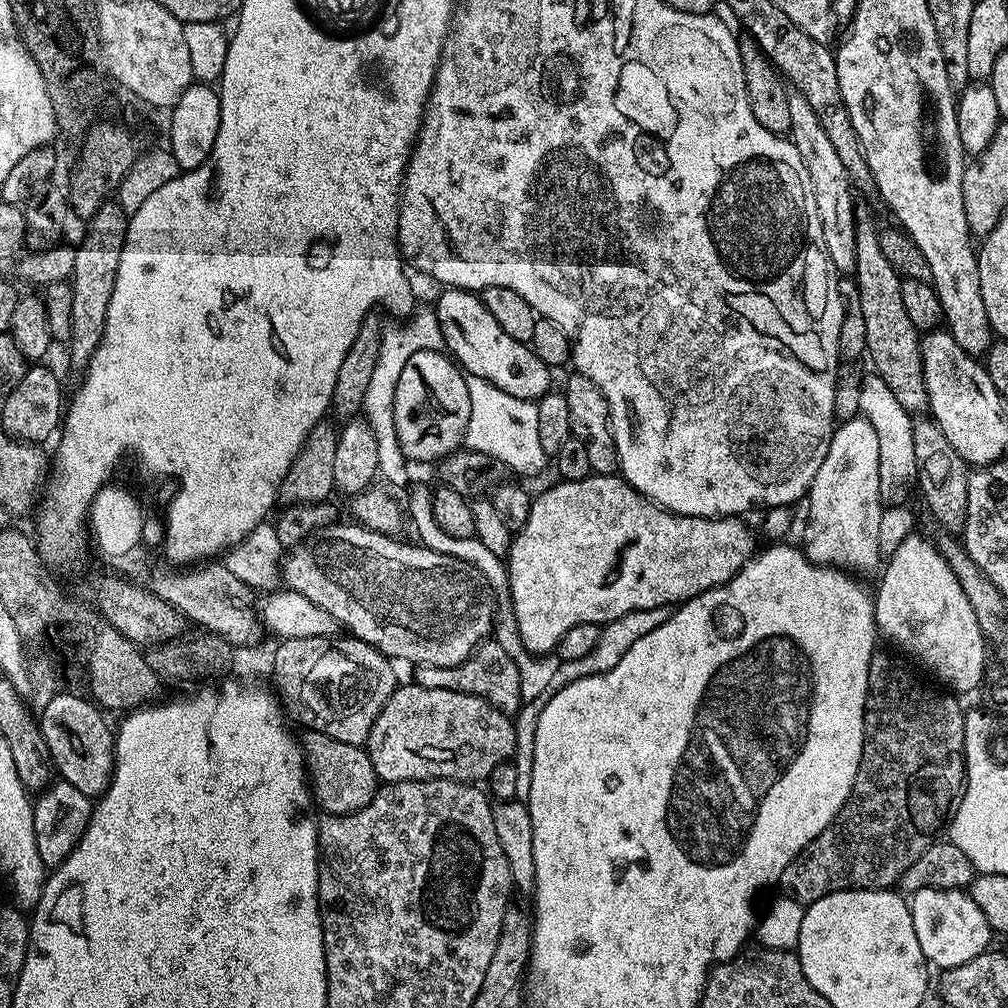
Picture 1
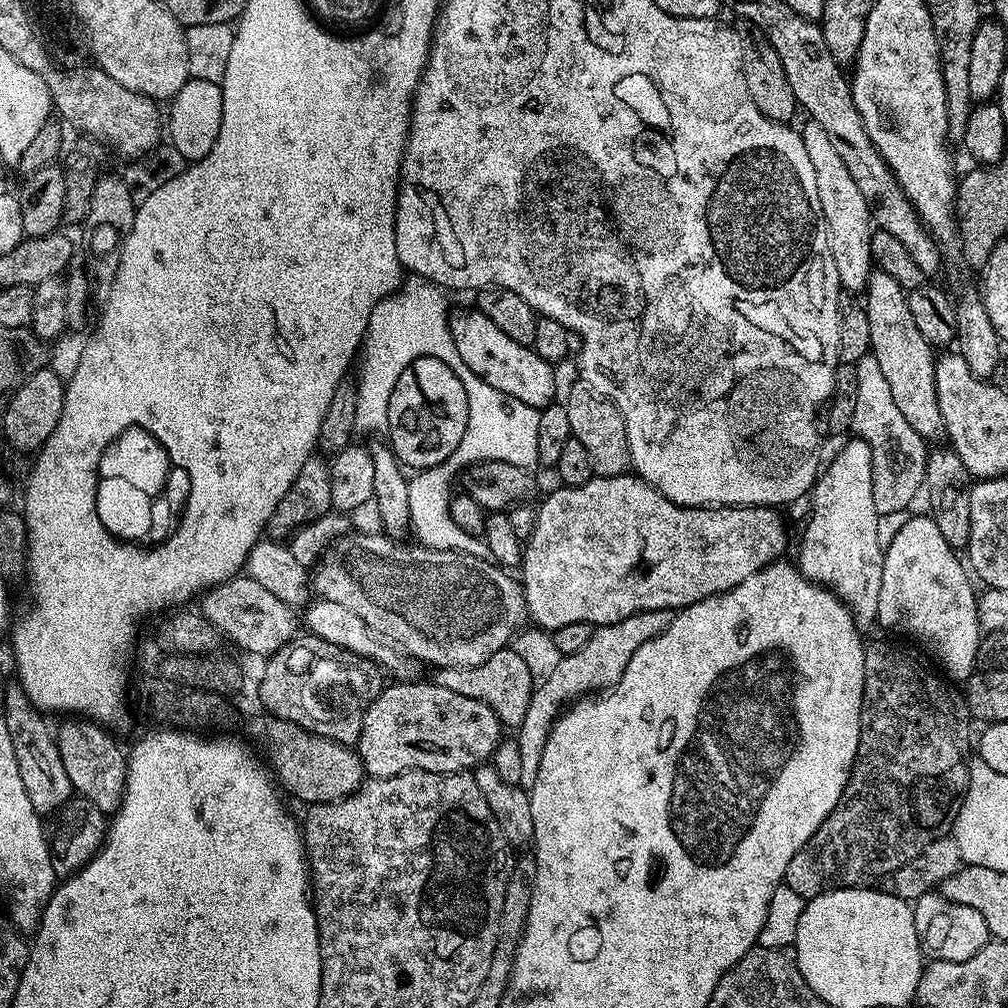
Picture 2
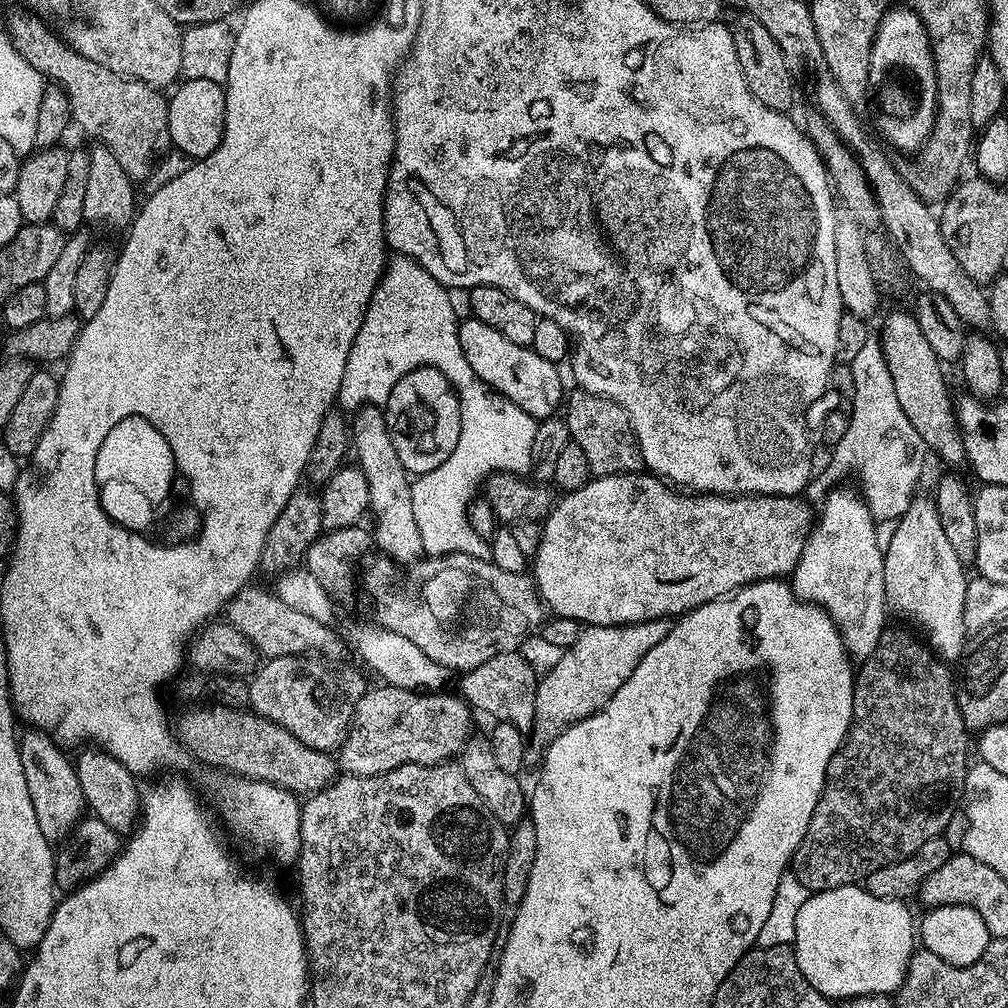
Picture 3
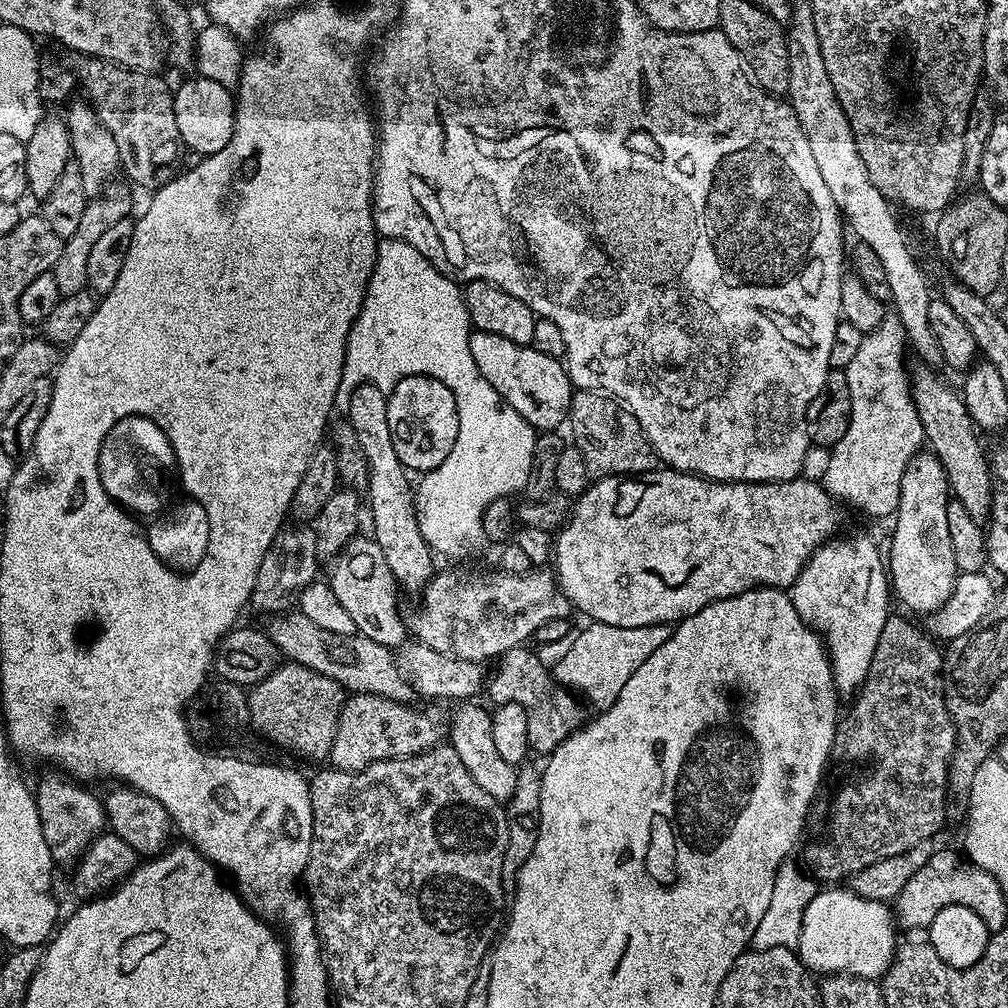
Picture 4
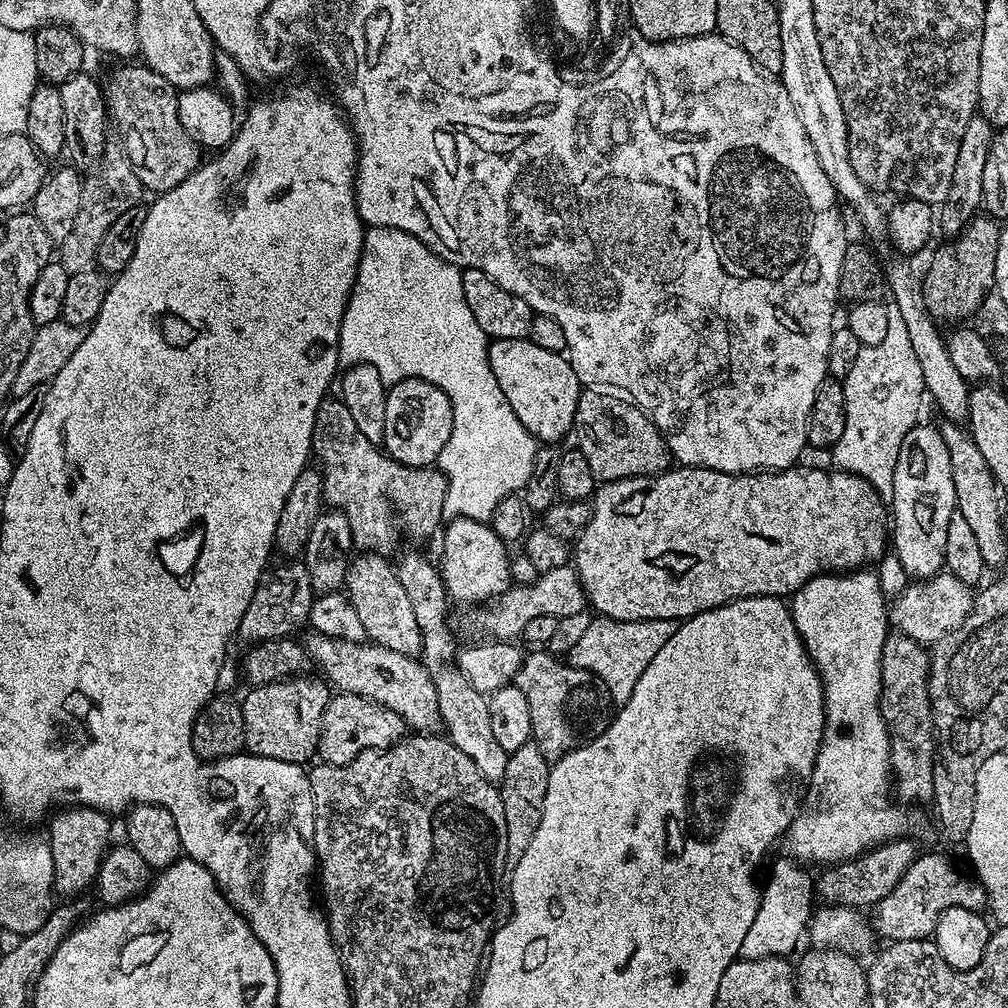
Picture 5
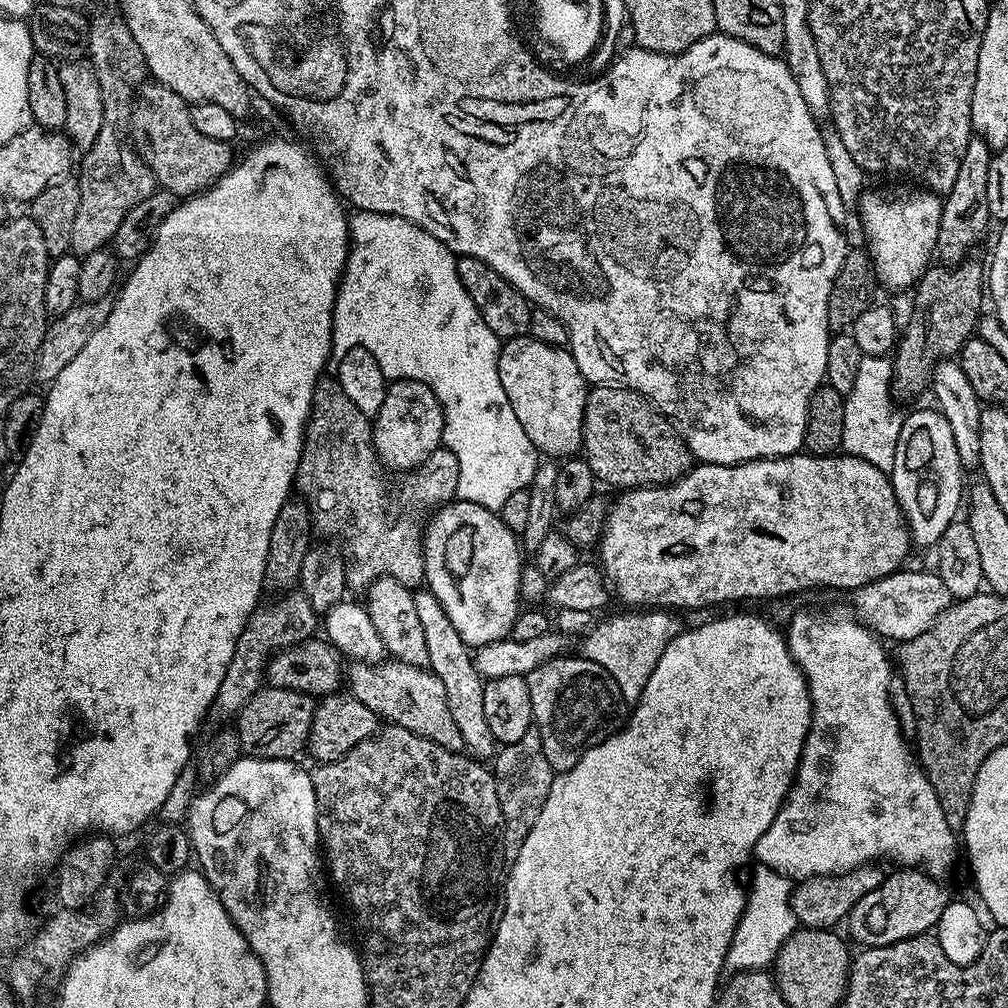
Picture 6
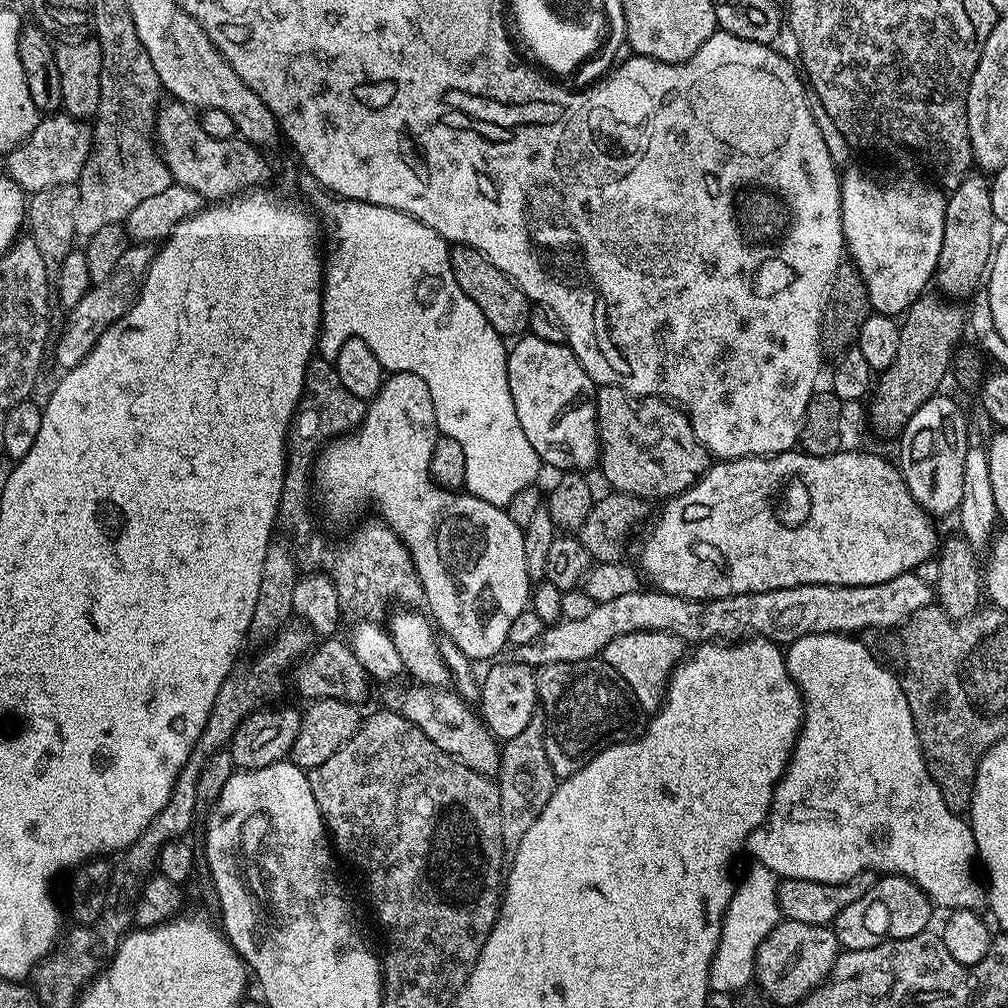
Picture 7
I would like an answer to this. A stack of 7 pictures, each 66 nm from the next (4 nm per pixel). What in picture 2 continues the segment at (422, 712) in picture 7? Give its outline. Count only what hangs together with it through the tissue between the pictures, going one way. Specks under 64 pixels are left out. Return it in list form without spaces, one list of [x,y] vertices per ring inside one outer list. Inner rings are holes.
[[[246,574],[231,576],[226,582],[215,584],[198,600],[198,611],[206,617],[225,641],[233,640],[244,652],[267,658],[280,652],[297,635],[298,616],[293,605],[282,602]]]

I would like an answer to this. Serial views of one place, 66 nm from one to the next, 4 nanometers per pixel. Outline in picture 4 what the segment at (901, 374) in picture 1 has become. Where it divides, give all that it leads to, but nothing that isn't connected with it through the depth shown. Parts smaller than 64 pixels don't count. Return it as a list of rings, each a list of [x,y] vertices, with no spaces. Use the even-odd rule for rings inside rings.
[[[923,362],[917,365],[917,368],[913,367],[910,372],[911,390],[927,447],[942,462],[942,470],[946,474],[948,487],[954,499],[962,502],[962,506],[966,506],[970,518],[981,522],[987,521],[988,512],[992,508],[994,477],[986,448],[984,452],[983,446],[980,445],[981,433],[973,424],[961,393],[951,392],[932,373],[935,371],[929,365]]]

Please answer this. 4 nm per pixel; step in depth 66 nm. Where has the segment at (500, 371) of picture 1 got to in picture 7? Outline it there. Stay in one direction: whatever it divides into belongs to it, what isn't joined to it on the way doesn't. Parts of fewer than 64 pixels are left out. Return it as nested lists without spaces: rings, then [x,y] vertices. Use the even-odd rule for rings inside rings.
[[[525,334],[515,341],[516,345],[508,348],[508,381],[510,382],[510,398],[514,398],[514,410],[518,414],[518,422],[522,422],[522,430],[530,446],[538,454],[545,465],[559,470],[588,470],[600,458],[600,439],[596,433],[596,389],[590,374],[578,362],[567,343],[551,344],[542,342],[542,338]]]

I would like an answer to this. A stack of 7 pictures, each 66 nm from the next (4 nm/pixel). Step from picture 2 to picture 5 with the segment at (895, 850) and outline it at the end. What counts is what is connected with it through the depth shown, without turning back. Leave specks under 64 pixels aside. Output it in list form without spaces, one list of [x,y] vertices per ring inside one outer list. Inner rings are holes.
[[[889,631],[880,663],[880,713],[888,727],[894,788],[897,793],[900,791],[901,801],[931,801],[934,774],[938,771],[938,737],[932,725],[932,703],[928,697],[929,659],[925,645],[901,632]]]

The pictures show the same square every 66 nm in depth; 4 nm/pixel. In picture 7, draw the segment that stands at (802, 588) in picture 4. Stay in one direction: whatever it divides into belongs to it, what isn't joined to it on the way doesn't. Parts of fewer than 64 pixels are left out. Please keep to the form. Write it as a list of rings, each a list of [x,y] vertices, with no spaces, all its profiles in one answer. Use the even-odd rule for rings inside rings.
[[[812,632],[808,636],[798,638],[793,644],[787,645],[786,659],[790,678],[800,687],[800,695],[804,702],[804,723],[800,726],[796,745],[793,746],[792,756],[788,759],[788,769],[776,783],[776,789],[772,795],[772,808],[768,811],[768,817],[748,836],[747,855],[752,855],[751,859],[755,863],[766,866],[776,877],[786,880],[844,884],[847,880],[852,880],[864,872],[891,874],[904,876],[907,880],[914,881],[928,895],[928,899],[937,909],[983,909],[986,904],[986,884],[981,877],[980,880],[976,877],[976,872],[972,869],[978,864],[972,825],[963,815],[952,812],[950,806],[946,806],[945,800],[942,799],[942,790],[938,790],[934,778],[930,778],[930,770],[926,766],[920,749],[920,739],[916,733],[914,718],[910,714],[906,694],[902,690],[895,671],[891,667],[883,668],[872,657],[871,650],[860,641],[860,638],[839,632]]]

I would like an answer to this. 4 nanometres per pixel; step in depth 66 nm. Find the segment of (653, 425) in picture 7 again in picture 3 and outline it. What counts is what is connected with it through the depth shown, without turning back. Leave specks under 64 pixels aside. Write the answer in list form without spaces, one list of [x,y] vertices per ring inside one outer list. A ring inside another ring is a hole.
[[[569,391],[566,396],[568,434],[571,443],[582,446],[592,476],[618,476],[625,472],[640,472],[640,449],[626,419],[624,407],[593,392],[575,391]]]

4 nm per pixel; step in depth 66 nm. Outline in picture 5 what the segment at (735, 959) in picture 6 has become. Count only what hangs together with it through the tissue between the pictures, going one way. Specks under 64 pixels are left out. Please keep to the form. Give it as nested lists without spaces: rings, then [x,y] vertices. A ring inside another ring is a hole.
[[[783,858],[784,860],[776,860],[769,870],[768,881],[763,881],[762,891],[760,894],[760,909],[754,918],[754,922],[750,925],[750,930],[746,933],[746,938],[742,938],[742,946],[740,947],[740,956],[745,960],[757,960],[758,958],[766,958],[767,956],[783,956],[787,957],[788,952],[792,952],[796,948],[796,943],[800,939],[805,939],[806,929],[810,924],[810,917],[813,915],[812,900],[814,901],[814,880],[810,875],[809,869],[801,866],[797,861],[791,858]]]

